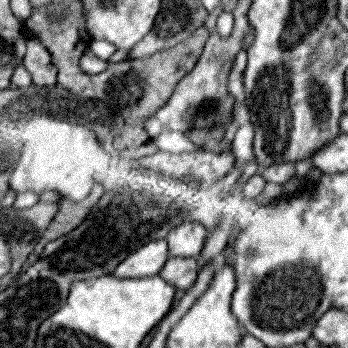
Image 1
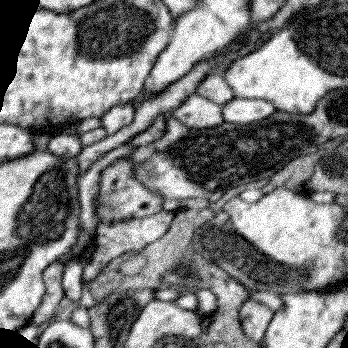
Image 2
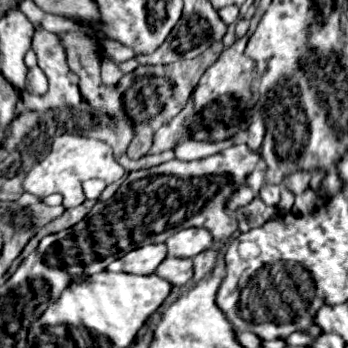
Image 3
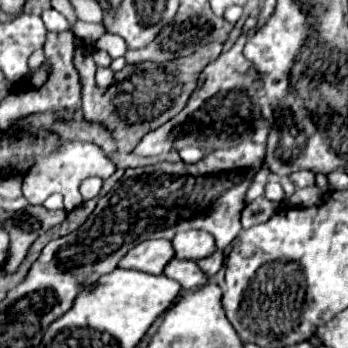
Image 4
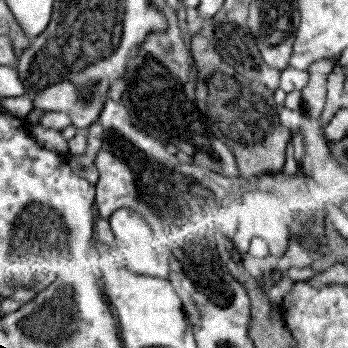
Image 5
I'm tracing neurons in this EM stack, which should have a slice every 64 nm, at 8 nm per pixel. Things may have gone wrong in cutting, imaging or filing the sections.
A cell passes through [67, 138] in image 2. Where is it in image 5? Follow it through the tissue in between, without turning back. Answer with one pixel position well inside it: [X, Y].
[49, 119]

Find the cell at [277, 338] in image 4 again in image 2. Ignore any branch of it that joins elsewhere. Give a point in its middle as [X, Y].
[54, 68]

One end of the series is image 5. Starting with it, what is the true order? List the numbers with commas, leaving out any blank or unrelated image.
5, 4, 3, 1, 2

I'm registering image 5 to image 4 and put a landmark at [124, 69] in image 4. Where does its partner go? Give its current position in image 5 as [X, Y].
[272, 97]

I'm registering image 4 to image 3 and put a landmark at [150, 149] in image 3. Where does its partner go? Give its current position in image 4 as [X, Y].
[147, 145]

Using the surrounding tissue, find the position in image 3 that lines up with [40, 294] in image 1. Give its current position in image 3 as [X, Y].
[28, 290]

